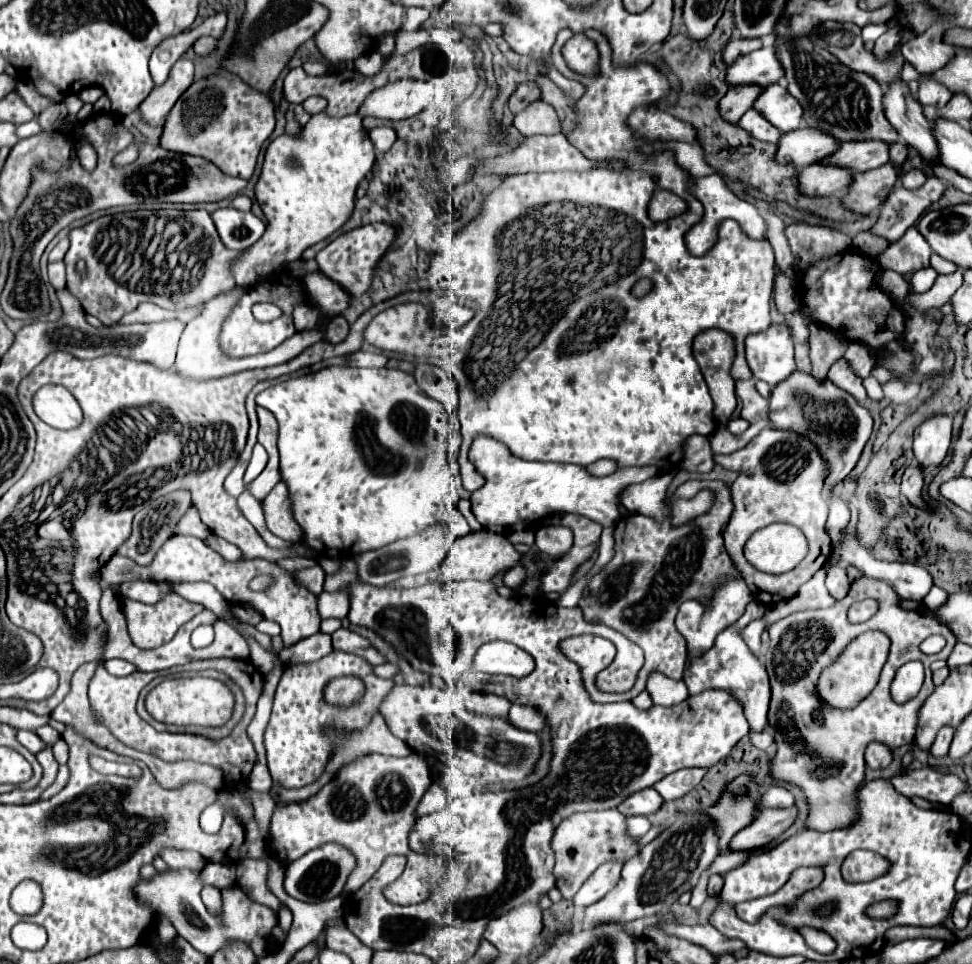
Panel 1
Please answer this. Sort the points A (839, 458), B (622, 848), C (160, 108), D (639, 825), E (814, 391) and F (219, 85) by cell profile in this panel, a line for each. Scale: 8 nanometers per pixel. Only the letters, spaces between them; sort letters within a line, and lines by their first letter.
A E
B
C
D
F

